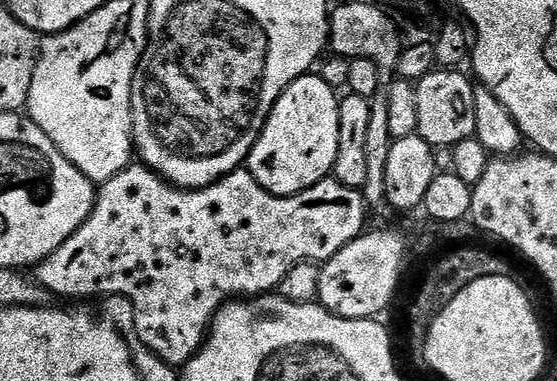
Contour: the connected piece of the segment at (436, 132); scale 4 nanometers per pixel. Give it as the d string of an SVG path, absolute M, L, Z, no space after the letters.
M438 68L435 71L424 74L415 84L416 90L416 126L418 127L417 136L424 138L431 148L435 150L452 150L460 142L475 139L476 114L474 113L474 90L475 81L469 75L465 76L465 71L451 70L448 68Z

